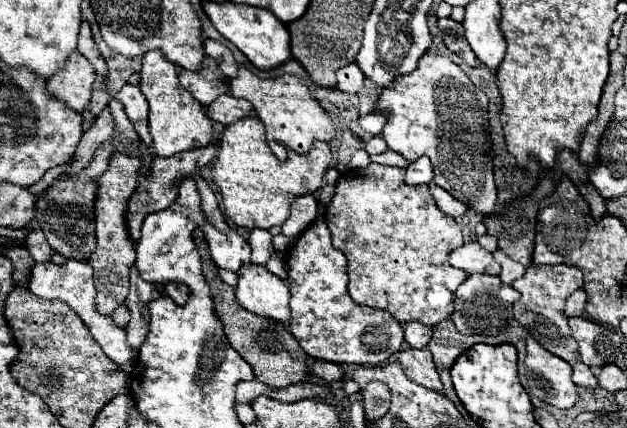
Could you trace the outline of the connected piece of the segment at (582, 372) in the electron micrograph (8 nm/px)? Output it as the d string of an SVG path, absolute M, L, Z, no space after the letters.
M532 265L524 277L520 277L518 281L512 283L514 289L518 289L522 295L520 299L514 303L514 317L516 321L520 321L522 327L526 327L532 337L546 347L550 353L554 353L556 357L568 361L574 369L574 383L578 387L586 387L586 389L596 389L598 387L598 379L592 375L590 367L584 365L580 361L578 355L578 345L572 339L570 327L568 327L568 317L564 315L564 301L566 297L570 297L574 291L582 289L582 271L578 267L568 267L568 265L550 265L550 267L536 267Z

